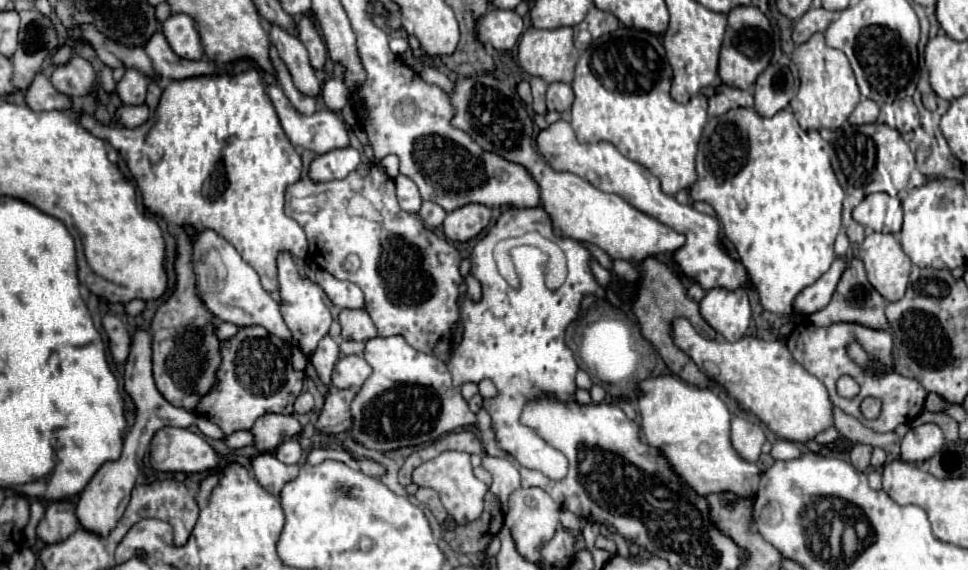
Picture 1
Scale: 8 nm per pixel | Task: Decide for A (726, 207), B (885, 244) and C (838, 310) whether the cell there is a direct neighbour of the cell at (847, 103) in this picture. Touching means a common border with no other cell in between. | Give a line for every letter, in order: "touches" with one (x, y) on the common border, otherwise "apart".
A: touches (793, 114)
B: apart
C: apart

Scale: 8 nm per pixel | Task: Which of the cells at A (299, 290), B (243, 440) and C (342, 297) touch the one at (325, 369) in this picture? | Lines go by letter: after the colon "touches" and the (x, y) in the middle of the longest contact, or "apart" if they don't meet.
A: touches (318, 343)
B: apart
C: apart

